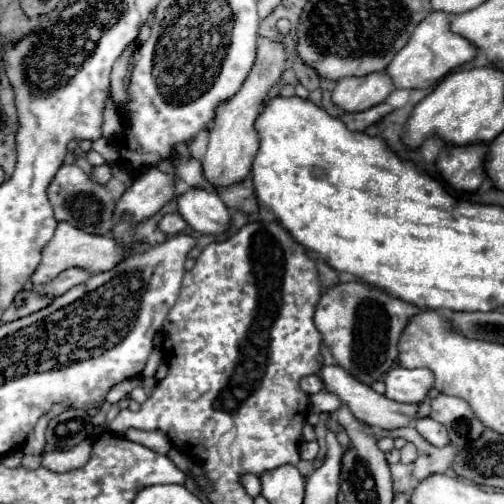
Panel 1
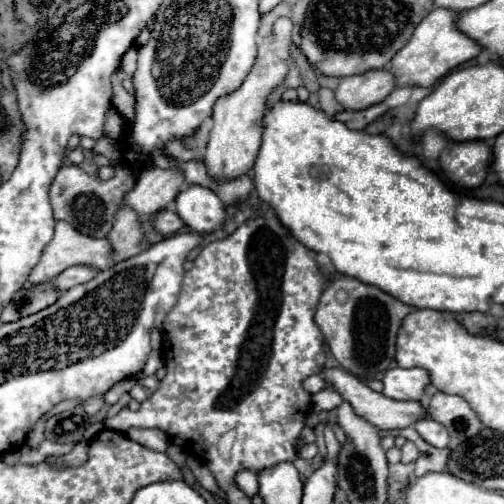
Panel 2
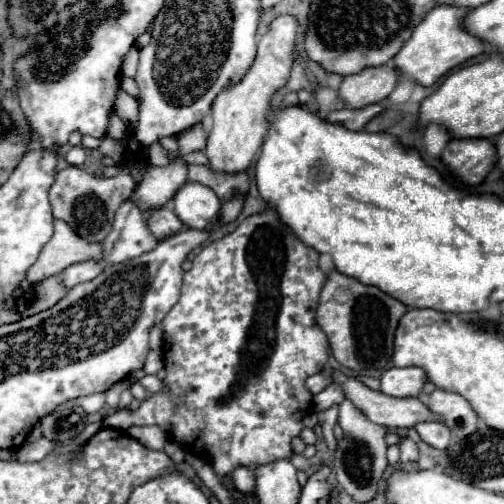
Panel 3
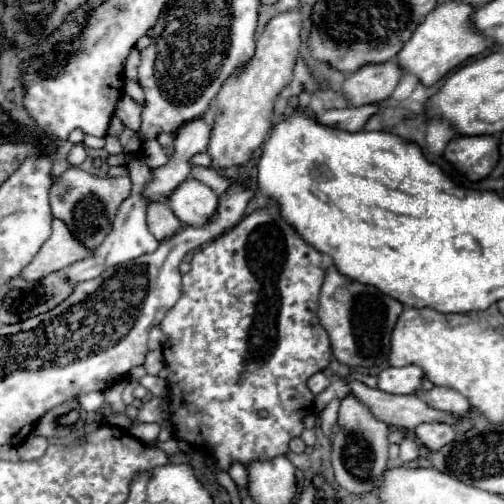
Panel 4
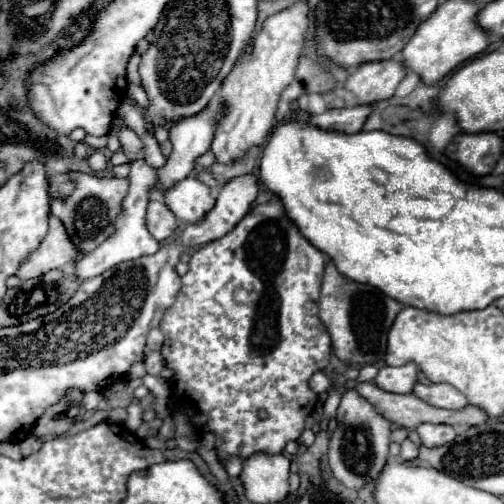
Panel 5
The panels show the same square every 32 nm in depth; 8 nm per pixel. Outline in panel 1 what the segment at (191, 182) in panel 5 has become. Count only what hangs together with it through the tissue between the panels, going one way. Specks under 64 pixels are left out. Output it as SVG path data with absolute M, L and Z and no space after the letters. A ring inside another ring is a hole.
M190 188L178 196L178 214L198 234L220 234L228 228L230 210L212 190Z

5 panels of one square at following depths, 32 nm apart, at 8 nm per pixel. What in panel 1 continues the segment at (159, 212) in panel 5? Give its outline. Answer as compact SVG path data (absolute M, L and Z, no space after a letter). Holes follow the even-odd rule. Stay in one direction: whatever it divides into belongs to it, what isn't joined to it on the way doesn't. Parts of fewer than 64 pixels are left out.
M164 214L164 216L160 218L160 222L158 222L158 228L160 228L166 236L174 236L174 234L178 234L180 230L186 228L186 222L182 220L180 214Z

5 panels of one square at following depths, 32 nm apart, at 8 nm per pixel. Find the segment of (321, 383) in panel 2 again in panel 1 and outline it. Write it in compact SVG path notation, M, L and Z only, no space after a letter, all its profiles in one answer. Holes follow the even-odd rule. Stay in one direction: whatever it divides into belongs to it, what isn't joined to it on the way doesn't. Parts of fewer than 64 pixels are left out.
M306 376L306 378L302 378L300 380L300 388L304 390L304 392L308 392L308 394L316 394L316 392L320 392L322 388L324 388L324 384L322 384L322 380L320 380L320 376Z

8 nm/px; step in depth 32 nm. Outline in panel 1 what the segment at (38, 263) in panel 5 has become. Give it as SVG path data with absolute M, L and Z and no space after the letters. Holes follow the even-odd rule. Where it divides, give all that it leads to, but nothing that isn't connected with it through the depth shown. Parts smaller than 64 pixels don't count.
M58 222L54 238L44 246L42 262L30 276L30 282L34 286L42 286L68 268L86 268L90 272L104 272L104 270L112 270L120 260L124 260L124 250L110 236L90 236L66 222Z

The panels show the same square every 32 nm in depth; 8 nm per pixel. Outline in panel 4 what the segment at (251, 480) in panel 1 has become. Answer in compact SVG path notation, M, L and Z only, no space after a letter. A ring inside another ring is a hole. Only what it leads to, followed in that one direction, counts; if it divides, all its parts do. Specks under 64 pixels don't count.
M232 462L230 468L228 468L228 474L232 476L232 480L234 480L238 486L242 486L242 488L248 486L248 474L246 474L246 466L244 466L244 464Z

